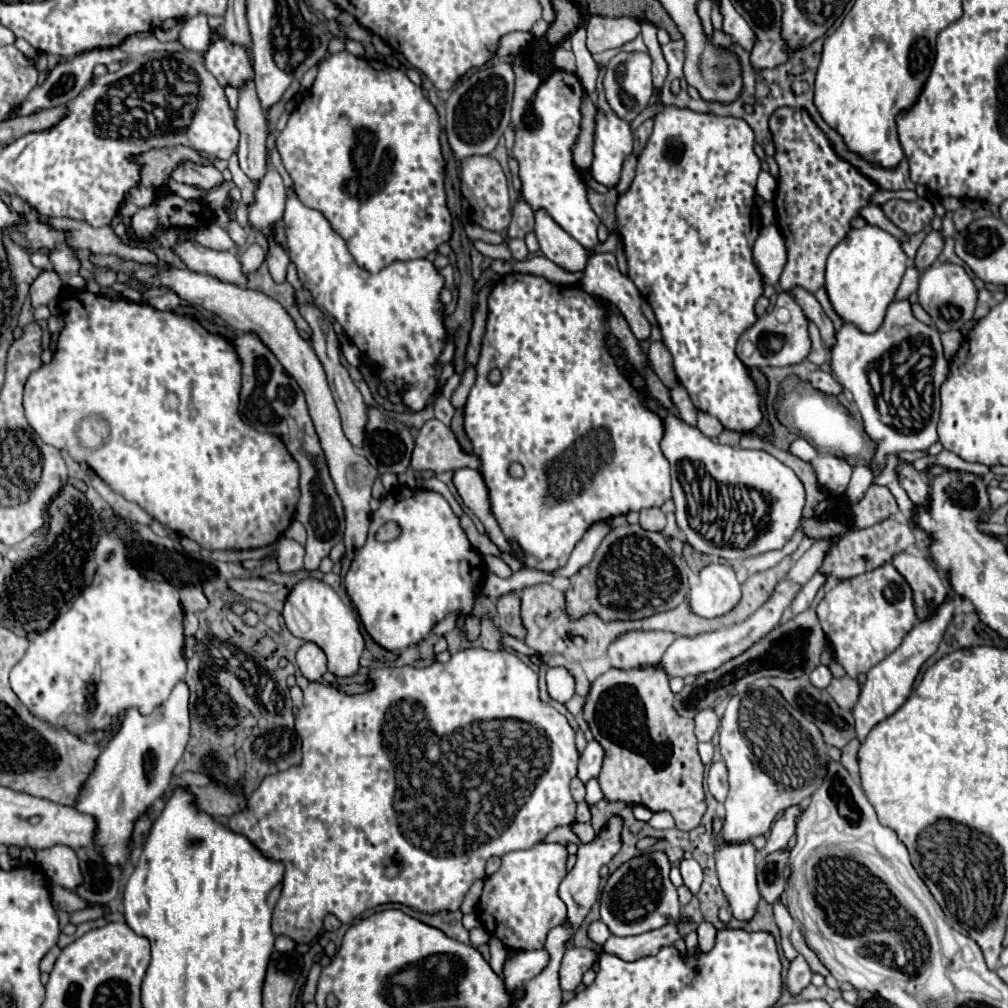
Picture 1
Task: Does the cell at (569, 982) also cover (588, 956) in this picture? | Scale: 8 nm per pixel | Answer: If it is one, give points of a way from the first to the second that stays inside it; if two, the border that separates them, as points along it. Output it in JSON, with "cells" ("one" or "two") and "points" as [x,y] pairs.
{"cells":"one","points":[[569,974]]}

